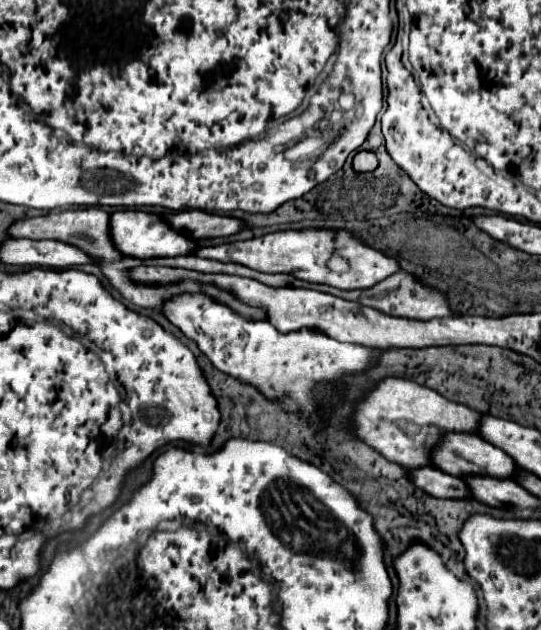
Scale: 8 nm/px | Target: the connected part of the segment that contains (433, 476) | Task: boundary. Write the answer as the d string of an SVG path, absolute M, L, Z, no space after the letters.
M433 466L409 470L409 480L413 480L413 484L421 488L423 492L429 492L431 496L437 496L437 498L461 498L461 496L469 498L471 496L461 478L445 474L443 470L437 470Z

